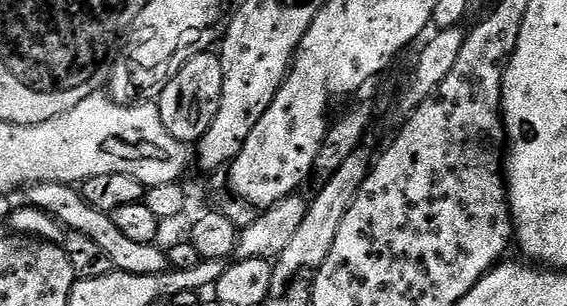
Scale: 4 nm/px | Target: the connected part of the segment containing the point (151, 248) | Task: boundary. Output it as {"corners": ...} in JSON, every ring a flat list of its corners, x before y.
{"corners":[[32,183,24,188,23,195,28,206,37,208,44,215,50,215,62,228,83,233,83,237,91,237,91,241,95,241,95,245,102,247,103,253,111,257,116,270,136,275,162,275,170,270,168,254,164,250,160,251,157,243,131,241,124,233,119,233,119,229,115,229,112,214,91,206,76,186,68,183]]}

